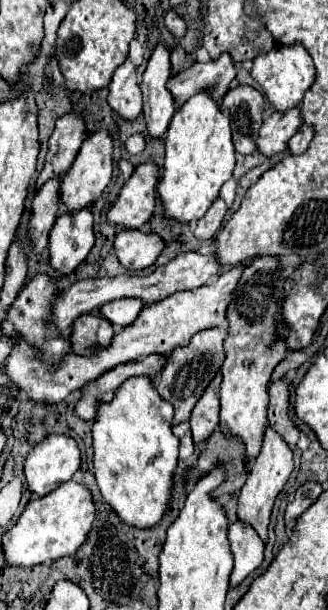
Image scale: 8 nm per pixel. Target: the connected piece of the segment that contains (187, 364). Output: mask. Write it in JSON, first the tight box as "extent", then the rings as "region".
{"extent":[157,327,227,425],"region":[[[209,327],[207,331],[199,331],[191,337],[191,341],[183,347],[175,347],[171,357],[167,359],[167,365],[161,373],[161,381],[157,385],[157,391],[163,399],[167,399],[175,407],[173,425],[179,425],[189,419],[195,403],[211,383],[211,379],[221,371],[225,353],[223,353],[223,341],[227,337],[227,329],[223,327]]]}

